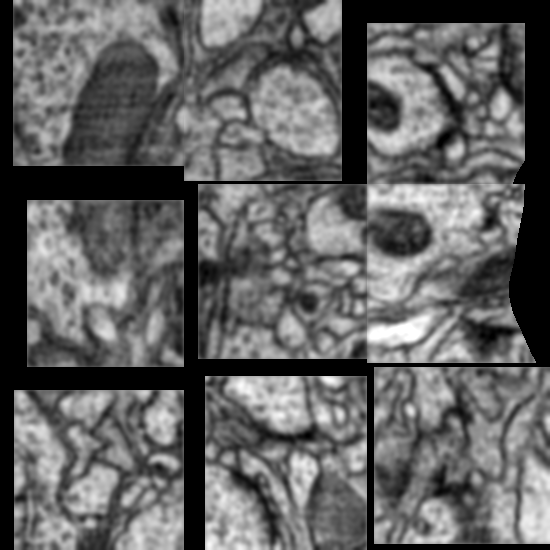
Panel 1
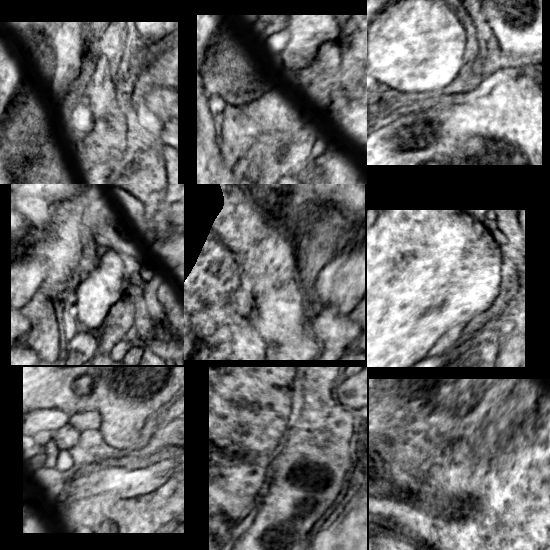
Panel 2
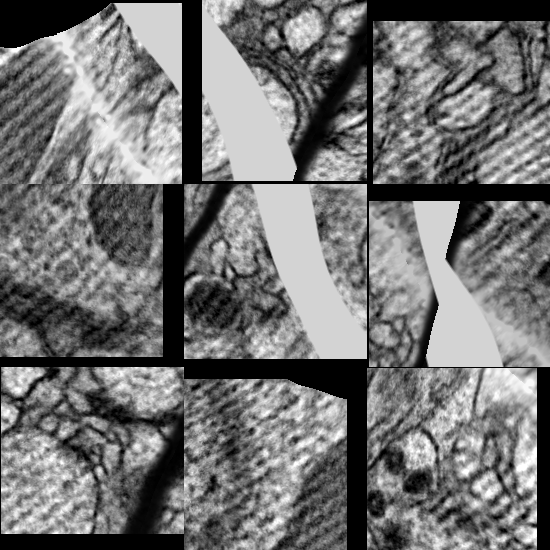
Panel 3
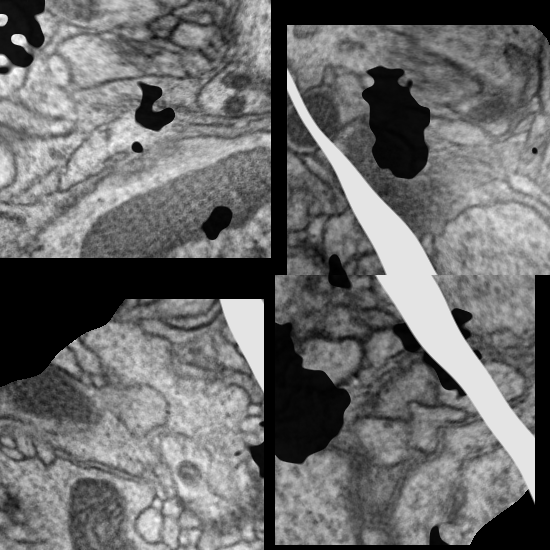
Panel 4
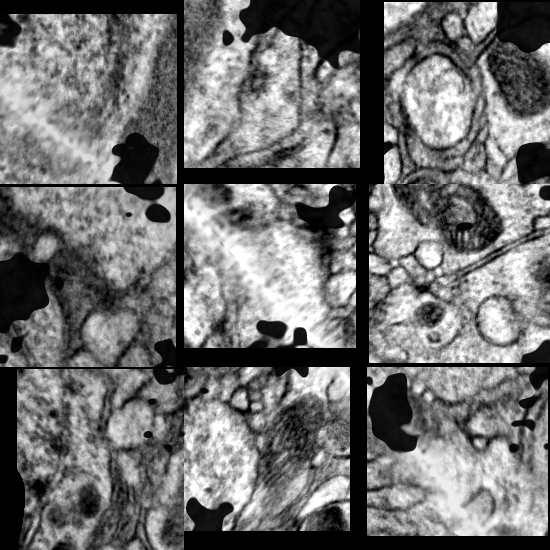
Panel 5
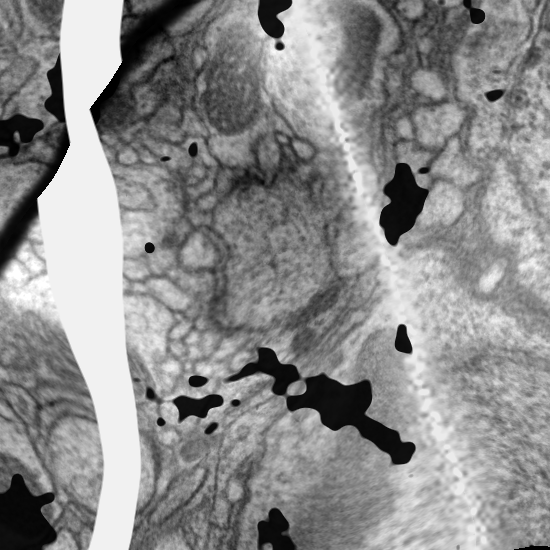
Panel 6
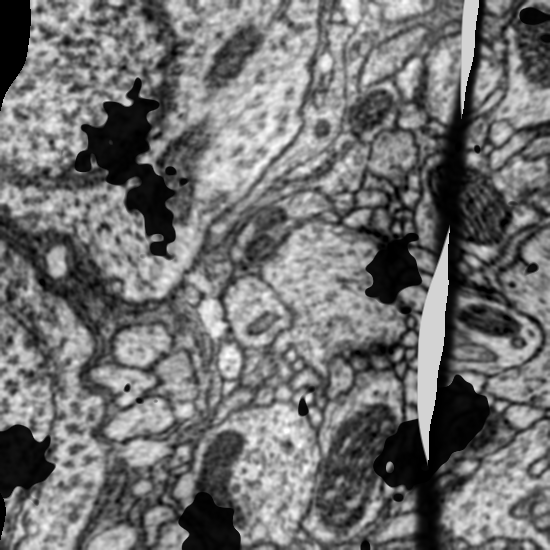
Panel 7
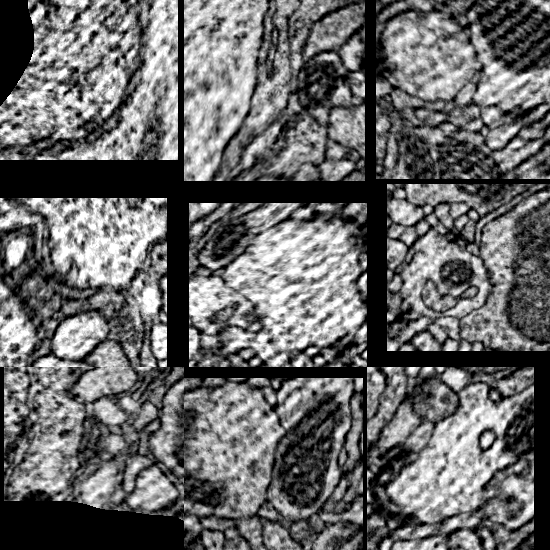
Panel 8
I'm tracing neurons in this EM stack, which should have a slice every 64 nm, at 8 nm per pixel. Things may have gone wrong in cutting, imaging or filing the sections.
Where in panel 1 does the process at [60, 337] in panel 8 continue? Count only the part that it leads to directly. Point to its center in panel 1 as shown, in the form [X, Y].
[86, 405]

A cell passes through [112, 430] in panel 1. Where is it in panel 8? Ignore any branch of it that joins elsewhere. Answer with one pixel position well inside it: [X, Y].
[112, 365]

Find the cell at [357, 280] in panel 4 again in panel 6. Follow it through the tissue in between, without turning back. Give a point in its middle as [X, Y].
[323, 162]

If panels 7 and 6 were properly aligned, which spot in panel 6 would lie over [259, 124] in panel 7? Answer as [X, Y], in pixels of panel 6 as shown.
[296, 449]

